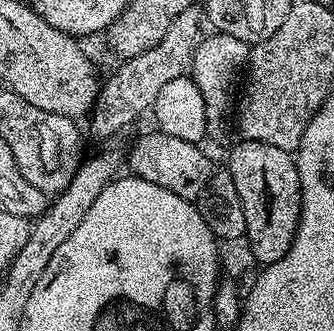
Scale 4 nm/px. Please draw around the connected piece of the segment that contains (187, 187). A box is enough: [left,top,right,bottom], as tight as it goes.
[128,130,215,201]

